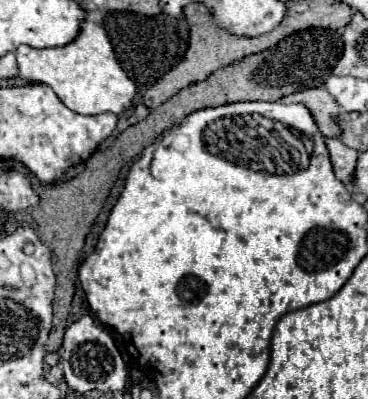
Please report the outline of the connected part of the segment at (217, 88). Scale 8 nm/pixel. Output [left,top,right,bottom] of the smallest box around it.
[32,29,342,353]

